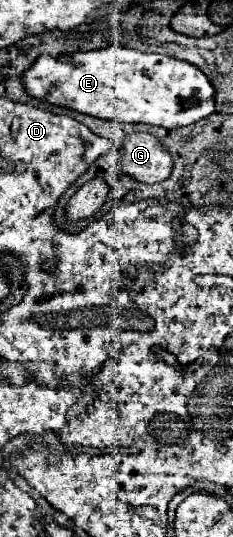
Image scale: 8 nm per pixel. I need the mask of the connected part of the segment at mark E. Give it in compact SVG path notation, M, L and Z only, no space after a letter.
M108 46L92 52L76 52L68 60L58 60L48 54L40 56L24 74L24 88L30 96L44 100L48 104L66 106L70 110L118 122L142 122L162 128L190 126L214 112L214 88L206 74L190 62L176 60L164 54L146 54L138 50L128 50L122 46Z

